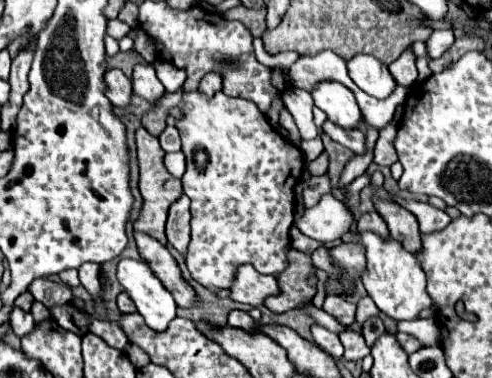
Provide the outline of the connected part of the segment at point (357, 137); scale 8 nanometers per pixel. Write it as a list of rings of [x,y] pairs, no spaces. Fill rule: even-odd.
[[[325,121],[325,123],[321,125],[321,131],[323,131],[325,135],[329,135],[333,141],[337,141],[337,143],[345,145],[347,149],[351,149],[353,153],[363,153],[363,151],[365,151],[365,135],[363,135],[363,131],[359,131],[359,129],[349,131],[349,129],[337,127],[335,123]]]

